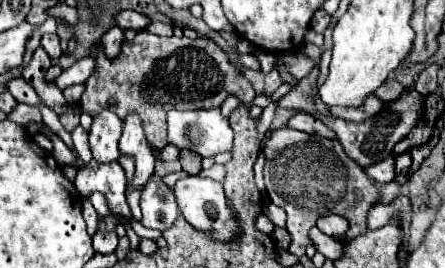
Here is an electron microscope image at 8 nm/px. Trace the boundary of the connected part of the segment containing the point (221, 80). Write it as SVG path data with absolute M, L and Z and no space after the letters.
M148 31L136 33L134 41L124 41L122 45L122 55L114 61L106 59L104 55L98 55L98 71L86 81L86 91L78 103L78 109L82 113L88 113L96 117L100 111L110 109L114 111L122 121L130 111L138 113L144 125L146 139L152 147L152 151L158 155L166 145L166 113L170 109L210 109L210 107L220 107L224 99L234 93L240 103L250 105L254 101L254 89L246 81L244 75L236 71L236 67L228 61L228 55L212 41L206 37L198 39L188 39L188 37L158 37Z

